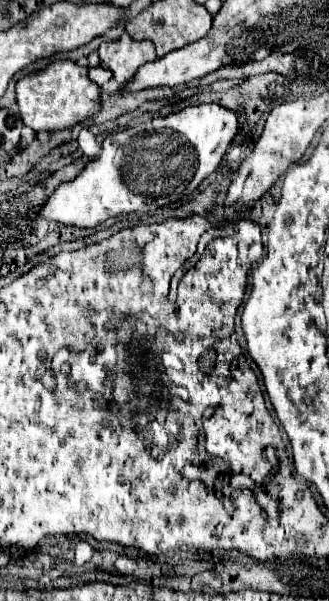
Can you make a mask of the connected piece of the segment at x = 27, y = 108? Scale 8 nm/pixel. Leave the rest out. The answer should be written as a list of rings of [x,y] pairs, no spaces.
[[[56,61],[40,73],[22,77],[16,83],[16,101],[24,125],[34,131],[62,131],[100,109],[100,89],[88,79],[86,67],[74,61]]]

